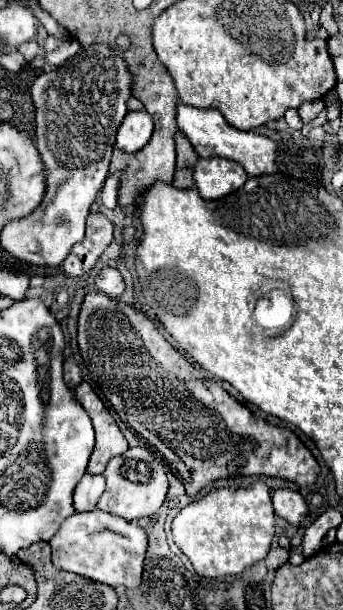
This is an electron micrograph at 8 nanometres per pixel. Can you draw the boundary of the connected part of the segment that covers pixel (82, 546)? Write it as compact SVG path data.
M97 508L91 512L77 512L61 524L49 544L53 550L53 566L59 570L69 570L109 586L123 584L125 588L137 588L141 584L147 534L139 524L121 520L121 516Z

